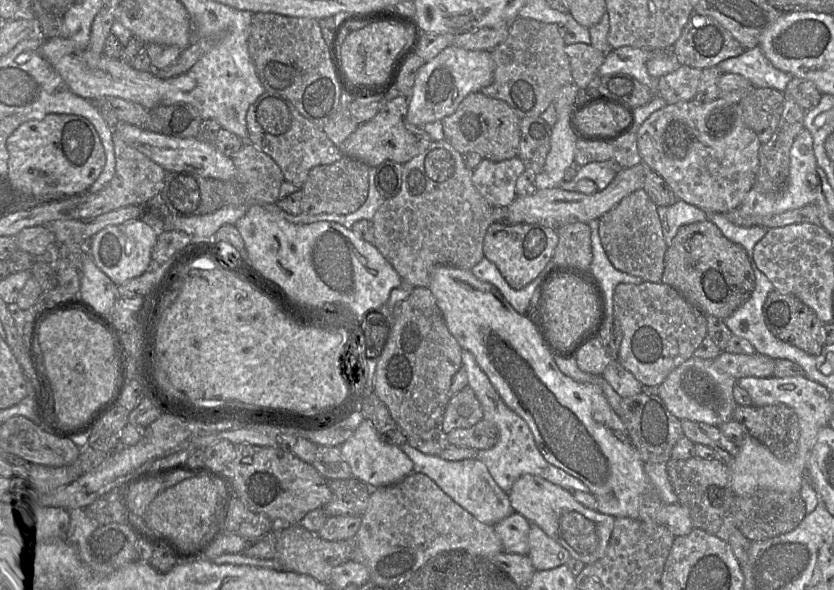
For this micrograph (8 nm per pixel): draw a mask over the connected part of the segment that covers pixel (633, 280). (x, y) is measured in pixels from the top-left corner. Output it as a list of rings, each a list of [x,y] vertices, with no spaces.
[[[594,219],[588,223],[591,230],[591,248],[592,248],[592,262],[590,265],[590,270],[592,271],[593,280],[597,285],[604,302],[605,307],[605,317],[614,316],[613,315],[613,294],[614,289],[618,284],[633,284],[638,285],[644,282],[640,277],[636,277],[625,272],[617,270],[607,258],[607,255],[602,247],[600,236],[599,236],[599,220]]]

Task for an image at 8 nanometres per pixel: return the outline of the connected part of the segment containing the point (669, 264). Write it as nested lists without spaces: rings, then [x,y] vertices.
[[[710,220],[682,225],[664,255],[661,283],[676,289],[705,316],[725,320],[752,295],[755,275],[746,250],[727,239]]]

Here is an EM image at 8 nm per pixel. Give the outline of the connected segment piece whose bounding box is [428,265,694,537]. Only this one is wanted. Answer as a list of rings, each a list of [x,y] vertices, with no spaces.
[[[438,265],[431,272],[428,288],[436,299],[449,332],[462,349],[474,355],[503,402],[526,422],[543,458],[586,485],[596,499],[596,511],[615,518],[628,517],[663,525],[675,537],[687,535],[694,529],[685,506],[678,502],[666,504],[655,493],[639,452],[602,390],[594,384],[579,383],[564,375],[542,344],[531,320],[516,312],[494,285],[477,279],[470,270]]]

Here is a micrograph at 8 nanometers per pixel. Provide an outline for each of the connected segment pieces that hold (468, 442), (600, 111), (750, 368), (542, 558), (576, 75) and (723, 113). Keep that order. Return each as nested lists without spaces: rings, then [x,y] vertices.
[[[482,419],[470,428],[453,429],[447,433],[449,443],[459,447],[486,450],[498,440],[498,429],[494,424]]]
[[[596,103],[578,112],[573,117],[576,131],[590,137],[606,137],[617,128],[609,107]]]
[[[721,352],[712,361],[719,371],[729,374],[738,380],[743,377],[772,377],[775,360],[759,353],[746,355]]]
[[[530,524],[528,534],[528,558],[536,571],[544,571],[567,565],[569,552],[551,539],[536,524]]]
[[[584,43],[566,45],[564,50],[569,57],[573,84],[578,88],[595,84],[599,67],[603,64],[606,55],[591,44]]]
[[[718,98],[706,103],[689,100],[666,105],[652,113],[636,133],[642,163],[663,178],[678,200],[694,205],[707,214],[737,209],[752,189],[758,171],[762,144],[743,122],[736,104]]]

